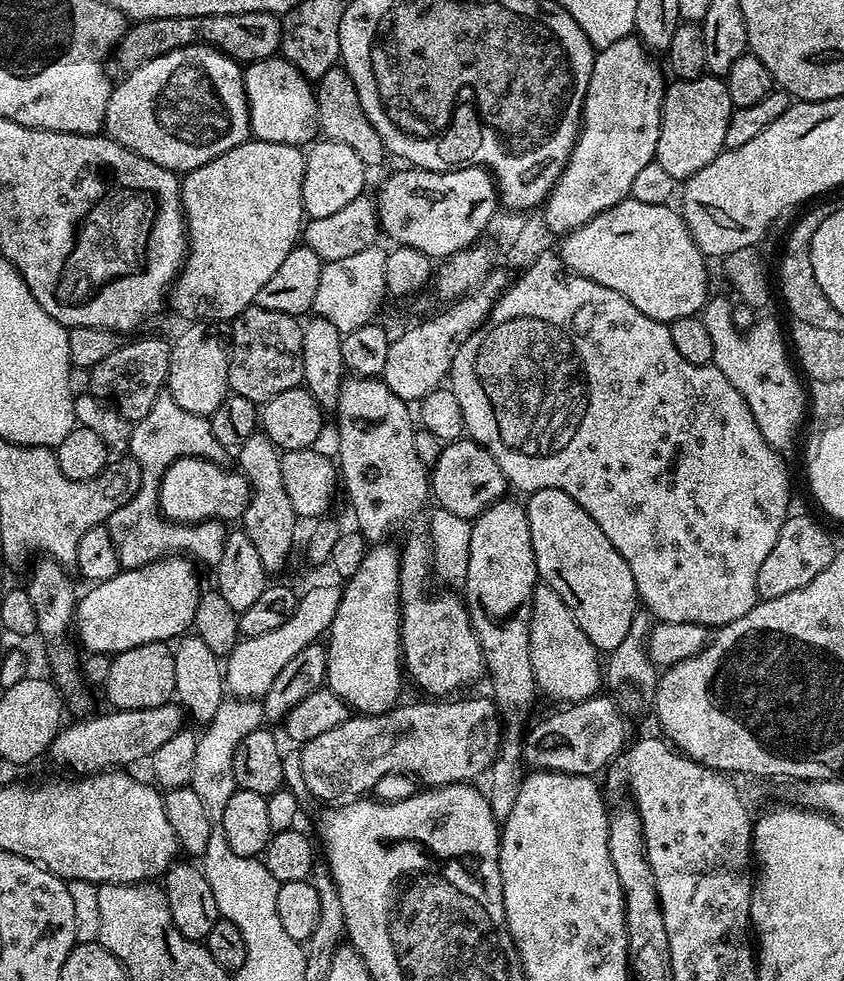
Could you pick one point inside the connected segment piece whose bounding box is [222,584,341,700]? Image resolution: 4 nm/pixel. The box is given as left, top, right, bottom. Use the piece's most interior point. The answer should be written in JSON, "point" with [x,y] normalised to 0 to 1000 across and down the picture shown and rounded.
{"point":[296,682]}

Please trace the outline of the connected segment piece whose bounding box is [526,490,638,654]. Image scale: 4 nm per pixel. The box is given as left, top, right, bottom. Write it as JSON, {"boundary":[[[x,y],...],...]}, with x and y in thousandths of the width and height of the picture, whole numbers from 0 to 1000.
{"boundary":[[[637,499],[629,503],[623,510],[626,535],[628,536],[628,552],[633,557],[633,573],[635,574],[635,586],[680,626],[680,634],[690,638],[690,646],[699,650],[699,654],[712,666],[726,665],[732,659],[737,659],[737,650],[746,646],[746,634],[751,634],[756,623],[756,609],[751,597],[751,585],[746,585],[746,577],[723,557],[723,548],[713,544],[713,536],[675,508],[666,499]]]}

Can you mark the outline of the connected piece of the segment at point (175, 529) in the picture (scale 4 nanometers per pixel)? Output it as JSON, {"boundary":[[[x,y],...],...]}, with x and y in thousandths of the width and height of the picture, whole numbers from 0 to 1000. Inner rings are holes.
{"boundary":[[[198,398],[192,399],[182,414],[178,414],[173,426],[158,431],[154,464],[168,479],[168,495],[159,503],[154,512],[141,517],[123,535],[140,561],[143,578],[167,579],[185,571],[212,565],[233,574],[239,573],[246,579],[254,579],[263,569],[269,535],[258,530],[242,530],[226,535],[206,534],[188,523],[190,488],[201,474],[222,465],[257,471],[264,470],[264,465],[268,465],[268,459],[261,454],[258,446],[254,446],[250,427],[225,422],[225,418],[216,418],[216,414],[206,410]]]}

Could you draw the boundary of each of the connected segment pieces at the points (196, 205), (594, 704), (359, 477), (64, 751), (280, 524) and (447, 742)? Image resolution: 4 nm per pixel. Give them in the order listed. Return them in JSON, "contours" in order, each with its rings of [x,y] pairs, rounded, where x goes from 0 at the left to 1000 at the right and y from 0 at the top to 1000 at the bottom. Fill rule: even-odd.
{"contours":[[[[295,141],[289,144],[289,146],[283,147],[282,149],[277,149],[277,153],[273,153],[268,157],[263,157],[258,161],[254,161],[249,165],[244,165],[239,169],[235,169],[229,175],[222,176],[213,185],[213,205],[216,206],[216,210],[218,211],[218,222],[220,225],[220,235],[223,239],[223,260],[218,266],[218,272],[214,273],[212,281],[209,283],[209,288],[204,291],[201,295],[201,314],[204,310],[204,314],[210,318],[213,322],[227,322],[223,324],[231,324],[237,328],[262,328],[261,326],[265,326],[265,328],[273,328],[277,325],[283,318],[287,316],[291,316],[293,314],[300,313],[303,309],[303,301],[306,300],[306,296],[310,296],[310,292],[315,292],[315,287],[320,282],[323,281],[325,278],[328,277],[329,271],[334,271],[334,267],[339,263],[339,259],[344,259],[344,255],[346,253],[352,252],[353,246],[358,241],[358,233],[363,227],[363,221],[360,219],[360,207],[358,206],[358,181],[360,180],[360,161],[361,156],[357,154],[354,150],[350,147],[331,147],[329,145],[315,145],[314,143],[305,143],[302,141]]],[[[707,707],[640,734],[620,751],[621,777],[627,784],[705,792],[741,766],[744,738],[741,727],[720,707]]],[[[414,382],[404,389],[403,401],[398,407],[398,449],[403,452],[400,485],[405,497],[412,501],[417,522],[422,525],[421,537],[437,552],[455,552],[463,542],[483,538],[498,525],[501,527],[502,513],[509,510],[509,481],[495,468],[491,459],[491,424],[483,421],[485,413],[453,385],[444,383]]],[[[212,717],[178,720],[168,724],[127,724],[120,730],[105,729],[91,733],[90,738],[72,741],[64,752],[59,772],[71,783],[82,783],[85,789],[108,789],[124,785],[147,785],[152,779],[174,776],[198,753],[219,741],[220,727]]],[[[306,438],[282,459],[284,465],[283,480],[294,488],[299,497],[299,507],[287,527],[287,541],[301,555],[314,583],[326,585],[341,575],[341,566],[346,563],[346,554],[351,550],[353,527],[348,516],[344,516],[344,507],[339,505],[339,495],[334,495],[334,475],[332,458],[320,451],[320,446]]],[[[559,709],[556,714],[521,712],[515,716],[502,716],[507,718],[475,717],[448,730],[414,729],[412,734],[405,736],[405,740],[396,740],[396,744],[386,744],[386,748],[367,752],[367,756],[363,756],[354,764],[366,812],[412,818],[440,808],[448,793],[463,787],[482,787],[496,798],[499,795],[499,800],[508,803],[564,797],[568,791],[570,794],[583,782],[595,753],[594,727],[586,714],[573,709]]]]}

